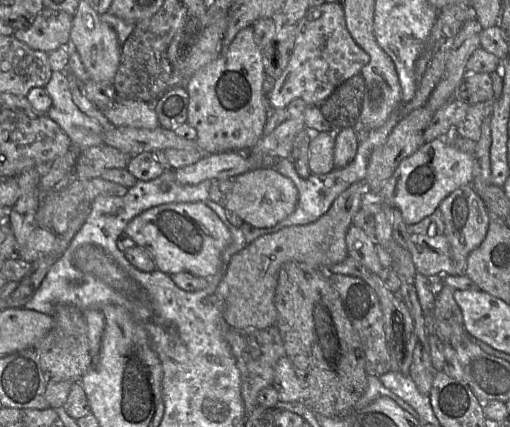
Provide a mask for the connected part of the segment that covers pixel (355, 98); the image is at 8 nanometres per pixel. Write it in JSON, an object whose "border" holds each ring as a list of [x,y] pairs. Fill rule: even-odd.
{"border":[[[359,74],[341,83],[320,104],[319,109],[333,132],[353,128],[359,122],[364,93],[365,81]]]}

